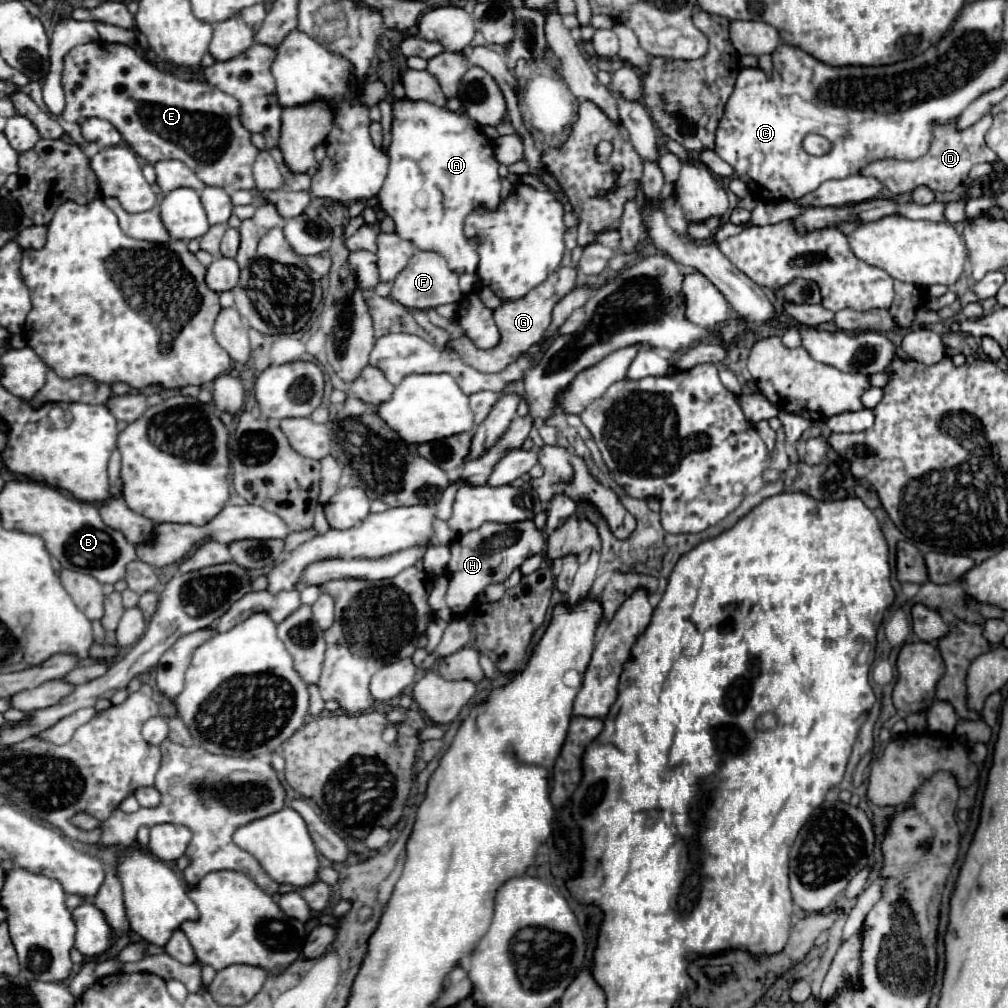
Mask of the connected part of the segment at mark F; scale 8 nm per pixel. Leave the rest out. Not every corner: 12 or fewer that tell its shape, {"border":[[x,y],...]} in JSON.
{"border":[[416,251],[390,297],[408,309],[458,303],[458,273]]}

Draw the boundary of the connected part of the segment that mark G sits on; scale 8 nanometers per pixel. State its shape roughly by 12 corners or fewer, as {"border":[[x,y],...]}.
{"border":[[560,267],[540,287],[494,309],[496,347],[466,335],[448,349],[480,373],[502,371],[548,329],[574,287]]}

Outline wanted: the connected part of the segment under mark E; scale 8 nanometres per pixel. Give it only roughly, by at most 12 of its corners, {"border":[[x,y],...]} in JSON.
{"border":[[132,47],[66,53],[64,119],[106,119],[152,165],[254,189],[240,103]]}

